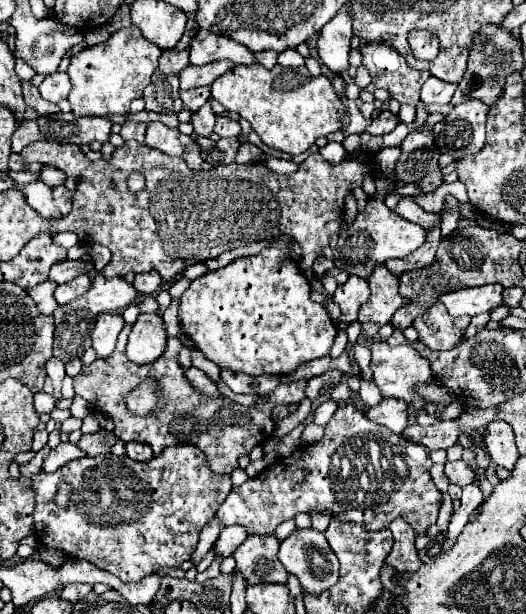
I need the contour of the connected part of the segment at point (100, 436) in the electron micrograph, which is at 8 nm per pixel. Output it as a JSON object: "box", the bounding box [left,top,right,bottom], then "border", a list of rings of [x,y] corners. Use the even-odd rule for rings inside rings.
{"box":[78,431,116,455],"border":[[[98,431],[94,435],[82,435],[82,439],[78,441],[78,447],[86,453],[86,455],[102,455],[102,453],[110,453],[112,445],[116,443],[116,435],[112,431]]]}

